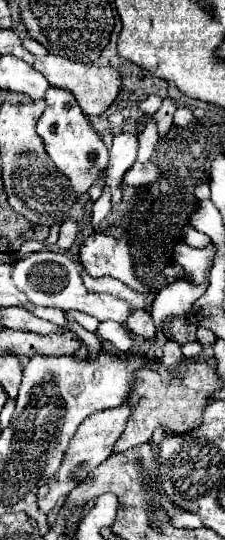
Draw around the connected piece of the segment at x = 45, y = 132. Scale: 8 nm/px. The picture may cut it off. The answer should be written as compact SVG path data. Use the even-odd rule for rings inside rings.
M50 86L46 90L44 100L46 100L46 110L40 116L36 130L44 140L44 148L52 158L52 164L60 170L60 174L64 174L70 180L70 188L78 196L82 196L100 180L100 174L108 164L108 148L98 138L88 118L80 110L80 104L76 102L76 98L72 98L72 94L68 94L68 90Z

